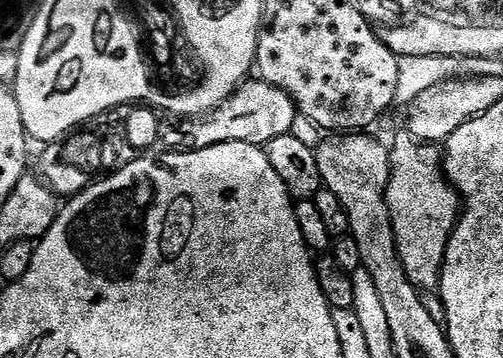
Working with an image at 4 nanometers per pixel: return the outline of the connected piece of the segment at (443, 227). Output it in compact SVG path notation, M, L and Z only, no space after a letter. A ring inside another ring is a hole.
M403 131L390 146L391 178L387 187L387 203L401 263L409 279L420 291L431 291L439 284L443 260L451 232L461 212L461 198L441 168L441 153L434 144L420 143Z

